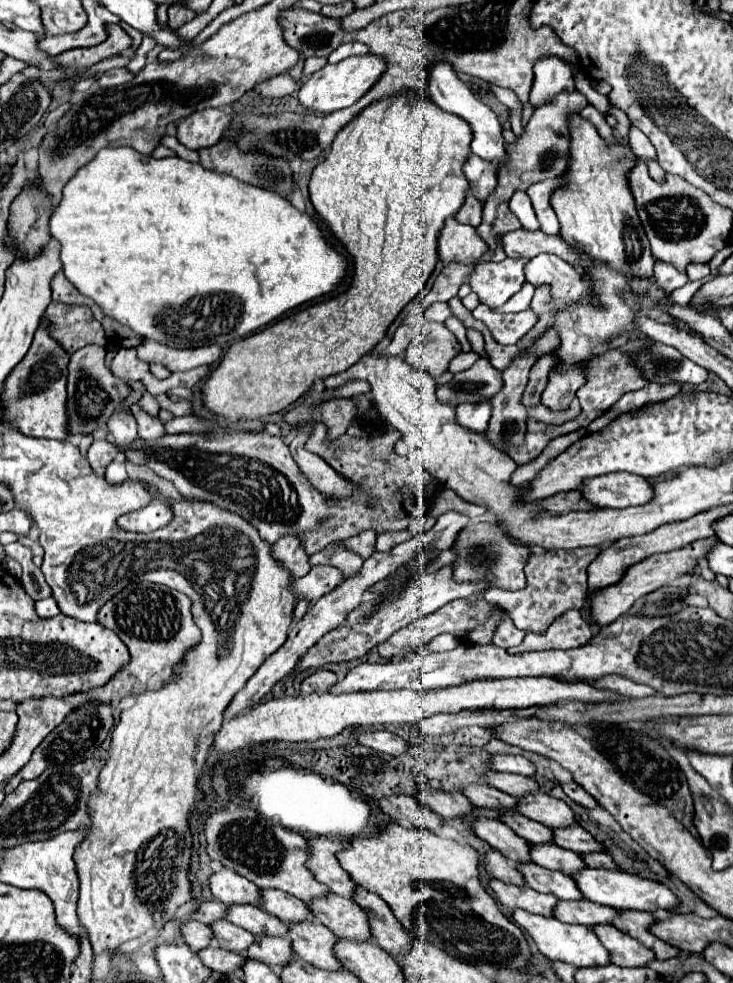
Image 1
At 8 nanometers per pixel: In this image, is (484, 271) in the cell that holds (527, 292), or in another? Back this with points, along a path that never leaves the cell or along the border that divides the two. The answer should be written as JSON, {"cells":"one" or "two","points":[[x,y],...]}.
{"cells":"two","points":[[493,309],[506,304],[514,294],[522,290],[525,281]]}

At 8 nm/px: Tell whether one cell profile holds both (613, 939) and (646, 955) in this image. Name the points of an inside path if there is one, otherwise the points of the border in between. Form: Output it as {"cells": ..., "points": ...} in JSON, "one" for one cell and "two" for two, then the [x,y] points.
{"cells":"one","points":[[628,955]]}

